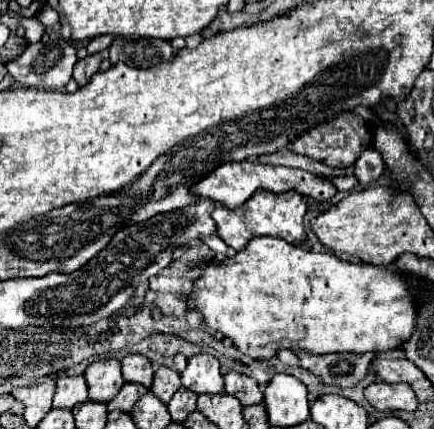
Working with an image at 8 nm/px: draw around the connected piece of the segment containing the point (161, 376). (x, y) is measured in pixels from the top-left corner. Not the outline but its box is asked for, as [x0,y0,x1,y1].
[152,366,180,402]

